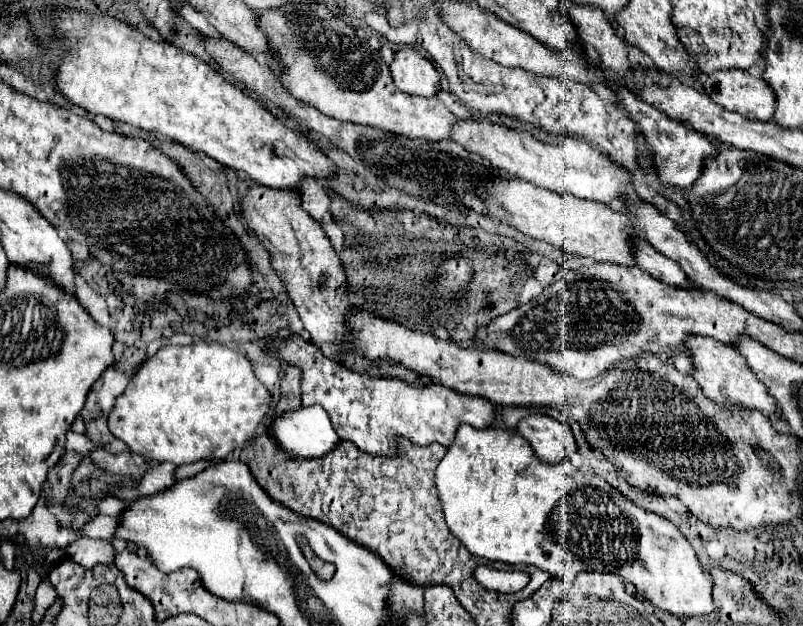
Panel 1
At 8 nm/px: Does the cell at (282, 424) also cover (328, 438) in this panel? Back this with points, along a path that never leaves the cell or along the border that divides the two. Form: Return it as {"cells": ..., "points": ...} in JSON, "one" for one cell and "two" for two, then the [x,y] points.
{"cells":"one","points":[[287,429]]}

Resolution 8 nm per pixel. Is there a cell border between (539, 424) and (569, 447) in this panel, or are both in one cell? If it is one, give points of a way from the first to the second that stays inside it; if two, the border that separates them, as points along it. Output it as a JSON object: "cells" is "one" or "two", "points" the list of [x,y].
{"cells":"one","points":[[549,424]]}

